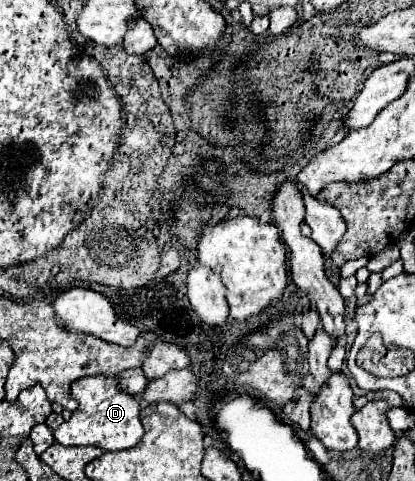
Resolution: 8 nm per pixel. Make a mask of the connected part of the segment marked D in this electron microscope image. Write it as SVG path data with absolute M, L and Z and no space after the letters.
M81 377L71 385L71 397L79 403L71 419L53 431L53 437L61 445L95 445L105 451L123 451L135 447L143 437L143 425L139 419L141 405L135 395L119 389L119 377Z

